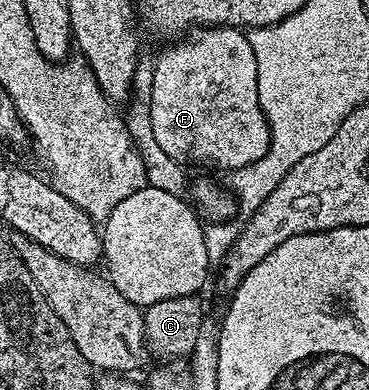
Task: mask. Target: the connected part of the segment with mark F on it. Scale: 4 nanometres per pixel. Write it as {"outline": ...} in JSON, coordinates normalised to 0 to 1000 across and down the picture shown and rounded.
{"outline":[[[618,64],[528,69],[512,77],[491,100],[453,115],[461,118],[431,141],[428,159],[417,167],[417,190],[407,197],[407,238],[401,236],[412,346],[423,346],[423,367],[434,367],[434,379],[444,385],[444,397],[455,397],[469,413],[480,413],[496,428],[512,426],[509,421],[550,423],[558,433],[615,433],[615,438],[656,433],[664,423],[694,418],[694,408],[713,403],[732,374],[732,318],[721,310],[721,297],[705,269],[694,131],[683,131],[683,110],[675,92],[659,77]]]}

